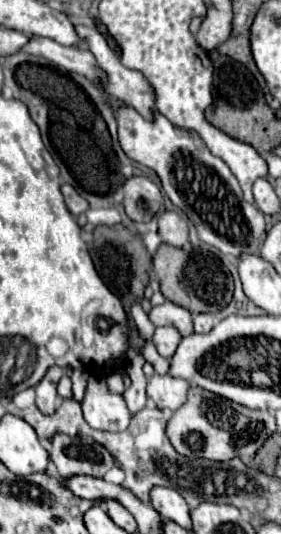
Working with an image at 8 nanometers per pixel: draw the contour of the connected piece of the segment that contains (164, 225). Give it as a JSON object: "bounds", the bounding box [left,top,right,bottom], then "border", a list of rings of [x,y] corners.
{"bounds":[158,211,188,247],"border":[[[164,211],[158,219],[158,233],[164,243],[184,247],[188,243],[188,223],[176,211]]]}

